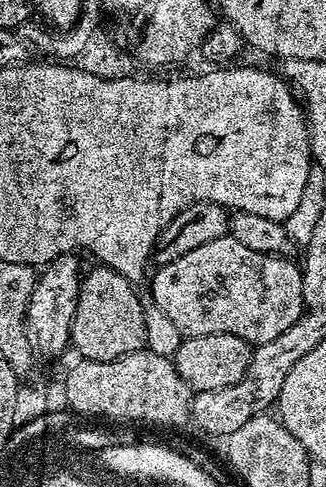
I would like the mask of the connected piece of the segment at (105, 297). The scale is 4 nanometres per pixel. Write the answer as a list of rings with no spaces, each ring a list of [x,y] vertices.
[[[95,265],[95,270],[87,269],[78,293],[76,316],[72,320],[70,346],[82,360],[107,362],[120,356],[143,349],[146,344],[144,332],[143,295],[137,294],[135,283],[130,282],[120,272],[107,266]]]

